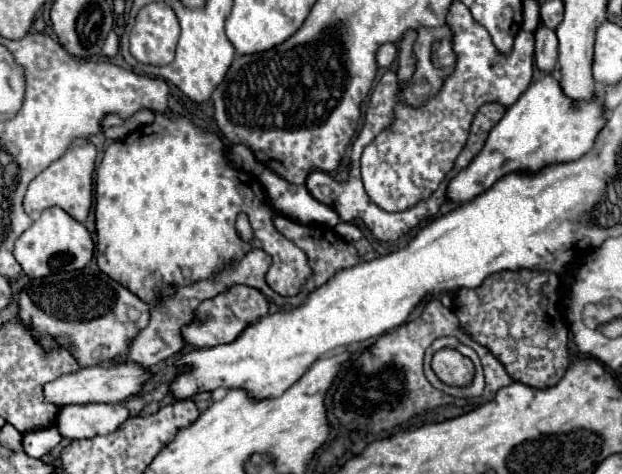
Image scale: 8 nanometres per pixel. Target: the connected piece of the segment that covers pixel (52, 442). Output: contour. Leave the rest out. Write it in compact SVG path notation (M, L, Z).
M55 426L23 434L23 448L31 458L43 458L59 442L61 442L61 434L57 432Z

